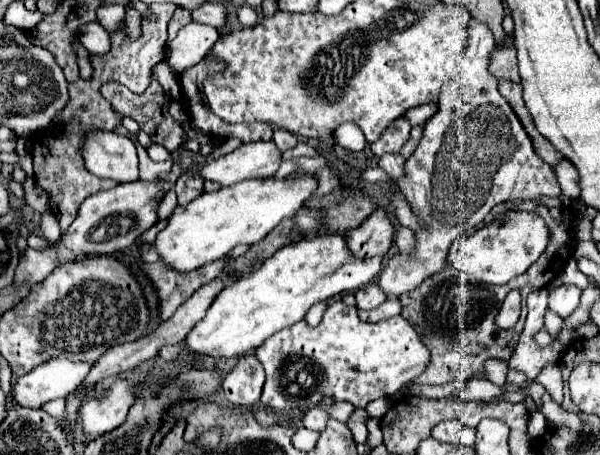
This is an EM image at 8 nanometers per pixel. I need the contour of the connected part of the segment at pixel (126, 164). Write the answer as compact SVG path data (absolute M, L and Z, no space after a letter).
M89 130L85 132L81 146L85 168L91 174L117 182L139 180L137 150L127 136L105 130Z

